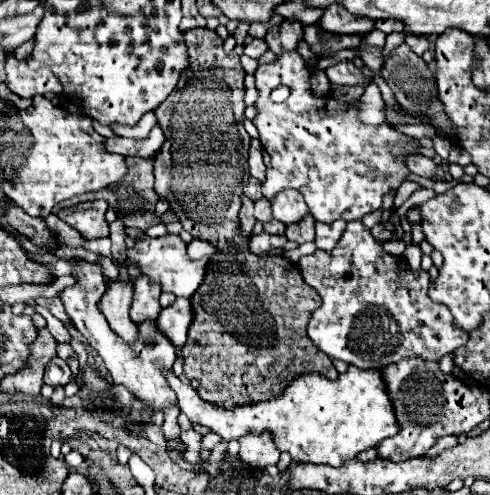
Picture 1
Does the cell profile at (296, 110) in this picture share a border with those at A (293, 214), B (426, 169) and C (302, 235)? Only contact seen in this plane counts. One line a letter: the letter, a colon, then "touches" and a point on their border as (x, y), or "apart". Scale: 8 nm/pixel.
A: touches (295, 189)
B: touches (405, 164)
C: touches (313, 216)

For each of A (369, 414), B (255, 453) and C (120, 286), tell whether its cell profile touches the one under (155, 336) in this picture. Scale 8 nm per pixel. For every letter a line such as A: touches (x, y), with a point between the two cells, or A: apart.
A: touches (168, 385)
B: apart
C: touches (109, 324)

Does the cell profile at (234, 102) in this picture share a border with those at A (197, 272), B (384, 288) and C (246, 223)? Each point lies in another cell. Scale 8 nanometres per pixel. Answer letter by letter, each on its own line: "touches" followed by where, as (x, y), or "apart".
A: touches (204, 278)
B: touches (312, 313)
C: touches (237, 218)

